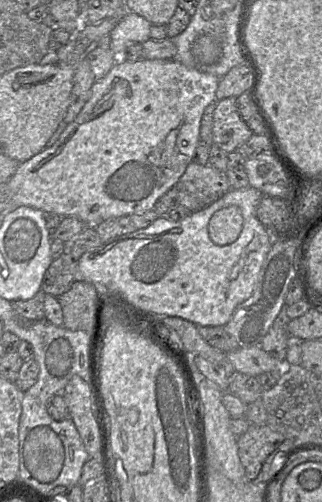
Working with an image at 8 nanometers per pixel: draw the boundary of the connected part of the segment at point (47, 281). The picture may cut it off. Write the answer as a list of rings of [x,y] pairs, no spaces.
[[[65,251],[54,259],[45,272],[41,290],[49,295],[59,297],[68,291],[78,278],[78,260]]]

